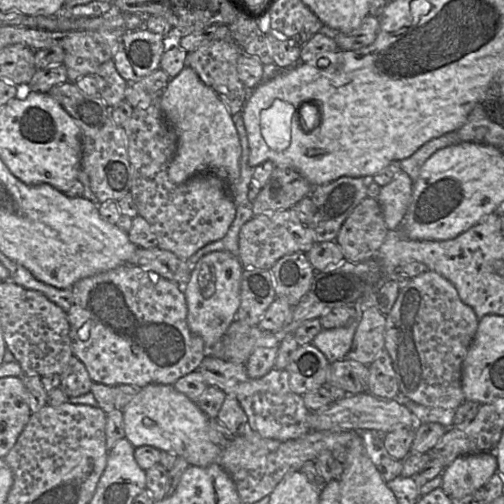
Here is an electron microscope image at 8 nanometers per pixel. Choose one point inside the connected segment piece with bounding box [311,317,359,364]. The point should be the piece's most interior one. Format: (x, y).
(335, 343)

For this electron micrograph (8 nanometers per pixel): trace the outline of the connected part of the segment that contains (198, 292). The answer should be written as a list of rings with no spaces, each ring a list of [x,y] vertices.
[[[214,251],[209,254],[206,254],[195,264],[195,266],[191,271],[189,281],[185,288],[185,298],[186,298],[187,308],[188,308],[187,322],[191,332],[200,336],[203,339],[206,345],[206,356],[207,356],[207,349],[210,349],[211,347],[213,347],[217,342],[219,342],[223,338],[229,326],[236,318],[236,313],[240,306],[240,287],[241,287],[241,279],[242,279],[243,271],[244,271],[244,268],[240,262],[240,259],[229,251]]]

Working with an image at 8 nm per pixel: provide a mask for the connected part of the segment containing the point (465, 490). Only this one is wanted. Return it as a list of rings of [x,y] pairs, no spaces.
[[[493,452],[460,456],[445,467],[440,488],[450,499],[462,498],[485,486],[497,471],[497,458]]]

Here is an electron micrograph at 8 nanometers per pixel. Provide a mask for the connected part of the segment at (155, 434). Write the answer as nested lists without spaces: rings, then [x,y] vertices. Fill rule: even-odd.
[[[149,384],[123,409],[125,437],[135,447],[148,445],[183,457],[190,466],[220,464],[222,448],[209,435],[210,418],[173,385]]]

